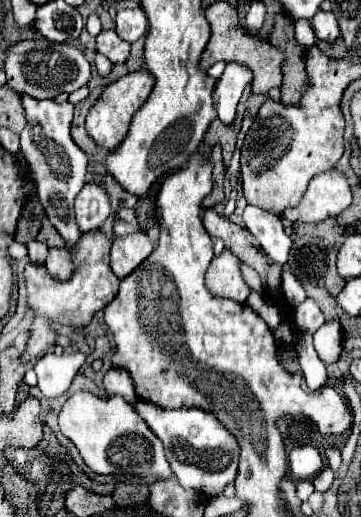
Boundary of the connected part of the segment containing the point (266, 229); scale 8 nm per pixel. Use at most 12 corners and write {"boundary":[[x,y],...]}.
{"boundary":[[246,206],[244,228],[280,266],[292,246],[280,216]]}

